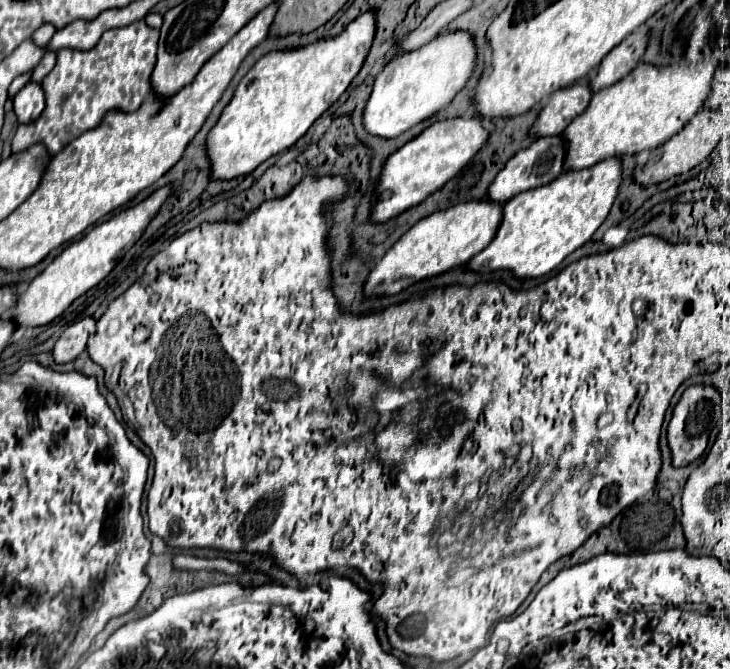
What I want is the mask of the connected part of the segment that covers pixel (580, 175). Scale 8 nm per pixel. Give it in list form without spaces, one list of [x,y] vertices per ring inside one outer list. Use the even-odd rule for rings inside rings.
[[[605,158],[597,162],[593,168],[585,170],[569,170],[563,172],[561,178],[555,178],[549,182],[549,186],[541,186],[541,190],[527,190],[525,194],[517,194],[517,198],[511,198],[505,204],[505,214],[501,220],[501,226],[497,230],[497,236],[493,242],[471,258],[469,266],[477,272],[489,272],[489,270],[513,270],[519,278],[539,278],[553,268],[557,268],[573,250],[583,246],[597,228],[605,222],[617,194],[623,182],[623,160],[621,158]]]

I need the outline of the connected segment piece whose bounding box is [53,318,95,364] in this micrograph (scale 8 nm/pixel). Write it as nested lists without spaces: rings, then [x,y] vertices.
[[[83,318],[75,324],[71,324],[61,338],[57,340],[57,344],[53,346],[53,358],[55,362],[63,364],[63,362],[71,362],[75,360],[87,346],[89,336],[95,330],[95,320],[93,318]]]

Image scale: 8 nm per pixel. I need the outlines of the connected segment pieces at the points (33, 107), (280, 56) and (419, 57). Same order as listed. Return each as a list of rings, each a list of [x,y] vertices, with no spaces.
[[[29,82],[25,84],[13,98],[13,104],[15,104],[15,114],[17,114],[17,120],[27,124],[27,122],[33,122],[39,118],[39,114],[43,112],[43,106],[45,106],[45,96],[43,96],[43,88],[35,82]]]
[[[367,10],[357,20],[353,20],[339,36],[333,38],[319,38],[313,44],[297,46],[289,50],[275,50],[265,54],[239,82],[233,100],[225,106],[219,122],[207,136],[207,152],[211,158],[211,176],[231,180],[237,176],[245,176],[255,170],[263,160],[287,150],[293,146],[309,128],[311,124],[339,100],[339,96],[347,90],[351,80],[359,74],[373,38],[377,32],[377,10]]]
[[[443,32],[429,44],[395,54],[375,78],[371,98],[363,112],[363,124],[369,134],[395,138],[415,124],[431,118],[441,108],[449,106],[457,92],[469,82],[477,68],[477,44],[471,32]]]

